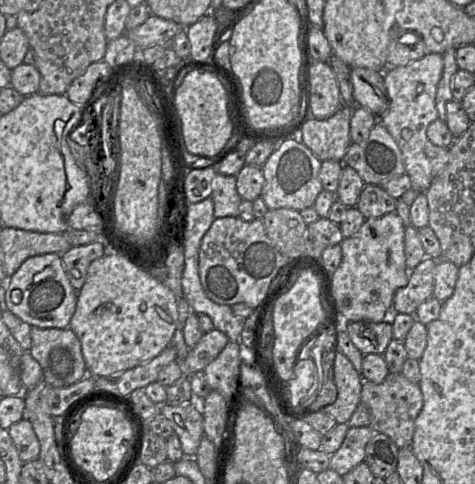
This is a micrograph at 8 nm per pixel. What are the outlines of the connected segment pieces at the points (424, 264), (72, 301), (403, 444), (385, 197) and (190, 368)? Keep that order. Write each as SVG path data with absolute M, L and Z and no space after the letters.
M426 257L410 271L408 284L394 294L391 314L414 315L423 302L433 297L436 264L436 259Z
M49 253L25 260L8 278L5 300L7 309L24 322L42 329L69 328L76 310L78 292L72 287L60 254Z
M389 373L382 383L363 380L361 404L370 413L370 427L374 433L388 436L400 448L409 448L412 442L415 420L423 407L423 395L419 384L414 384L401 373Z
M366 184L361 191L356 208L367 218L379 218L396 211L397 199L379 185Z
M216 329L204 333L181 363L184 368L184 375L204 371L206 366L221 353L229 341L230 339L225 333Z

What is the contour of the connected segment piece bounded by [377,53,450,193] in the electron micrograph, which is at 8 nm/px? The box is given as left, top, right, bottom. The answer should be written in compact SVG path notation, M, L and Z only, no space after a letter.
M428 53L421 59L406 66L397 66L383 71L385 88L389 96L389 107L384 114L377 116L380 122L396 141L410 177L412 188L425 193L433 180L442 172L450 159L450 148L440 147L427 138L428 126L438 119L436 94L443 73L443 56Z

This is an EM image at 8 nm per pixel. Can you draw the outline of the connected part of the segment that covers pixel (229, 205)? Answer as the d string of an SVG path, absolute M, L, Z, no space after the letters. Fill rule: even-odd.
M216 173L212 180L214 217L239 217L239 206L242 198L236 189L236 176Z

